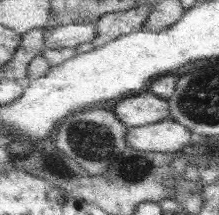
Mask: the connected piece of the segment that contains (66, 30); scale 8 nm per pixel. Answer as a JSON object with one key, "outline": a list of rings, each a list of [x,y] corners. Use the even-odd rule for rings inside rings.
{"outline":[[[95,21],[58,26],[56,30],[45,30],[45,48],[77,48],[80,44],[98,38],[98,25]]]}

